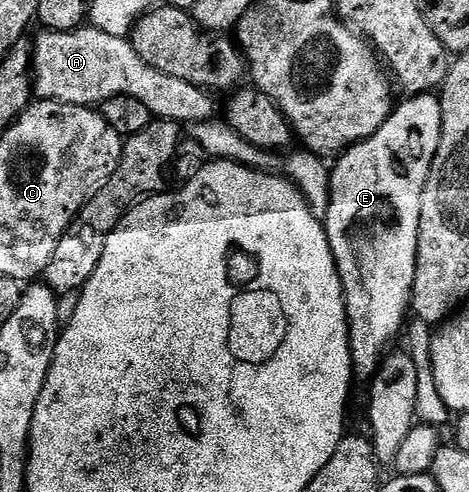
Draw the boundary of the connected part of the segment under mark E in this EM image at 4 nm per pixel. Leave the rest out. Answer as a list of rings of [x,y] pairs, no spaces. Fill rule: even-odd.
[[[437,94],[412,95],[403,100],[391,111],[388,121],[380,125],[377,133],[337,156],[335,163],[338,164],[333,164],[330,173],[330,204],[324,216],[324,226],[346,298],[354,373],[363,381],[373,379],[391,350],[390,342],[401,331],[403,334],[411,310],[410,295],[414,291],[420,233],[420,205],[442,136],[442,100]]]

